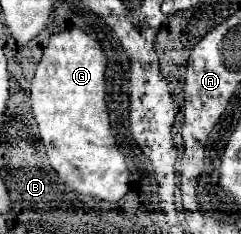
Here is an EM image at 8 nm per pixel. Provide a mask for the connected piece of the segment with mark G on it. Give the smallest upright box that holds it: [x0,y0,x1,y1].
[30,27,130,202]

